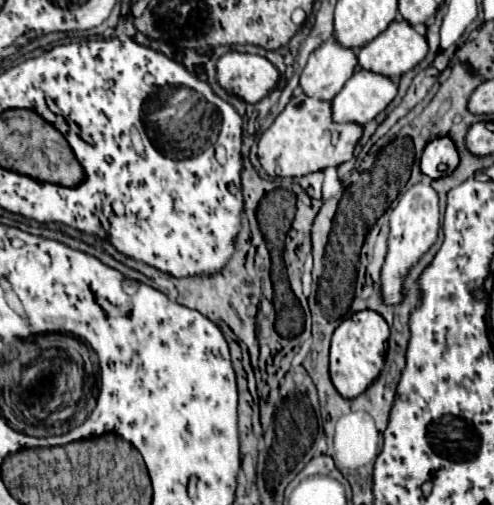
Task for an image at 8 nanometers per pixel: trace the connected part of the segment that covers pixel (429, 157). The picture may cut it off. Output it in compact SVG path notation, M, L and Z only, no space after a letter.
M447 136L431 140L421 156L421 172L431 180L449 176L457 168L457 164L459 164L457 148Z

